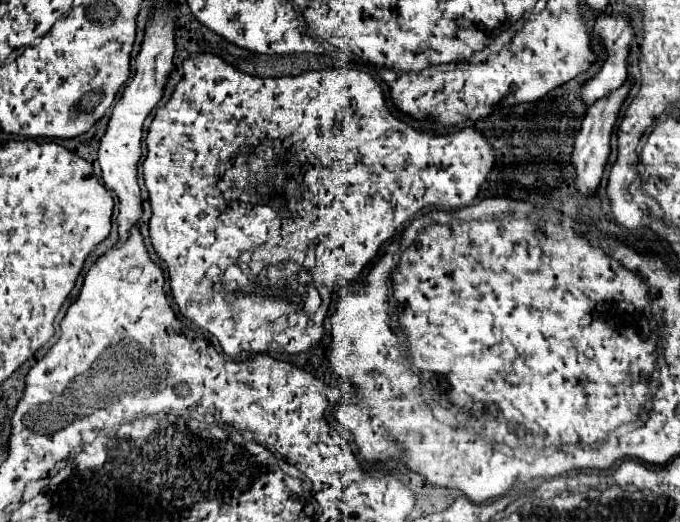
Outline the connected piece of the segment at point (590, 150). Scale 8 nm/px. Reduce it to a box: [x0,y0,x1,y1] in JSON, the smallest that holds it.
[573,75,633,197]

